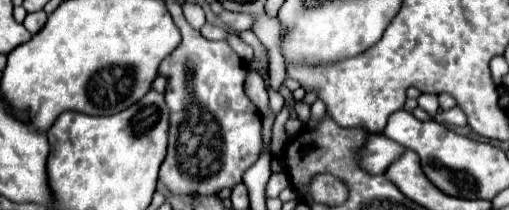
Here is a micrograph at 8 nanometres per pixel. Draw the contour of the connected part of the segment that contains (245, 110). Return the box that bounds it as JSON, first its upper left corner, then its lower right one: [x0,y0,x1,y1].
[158,16,262,194]

